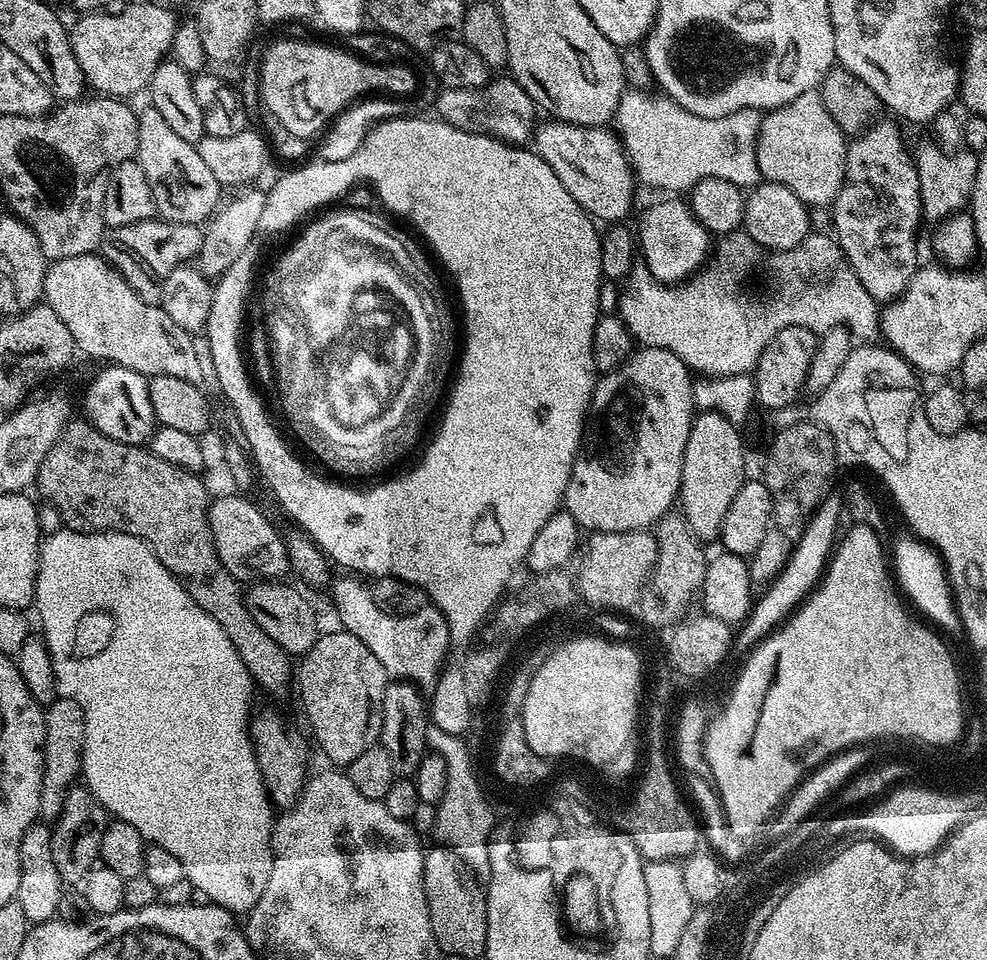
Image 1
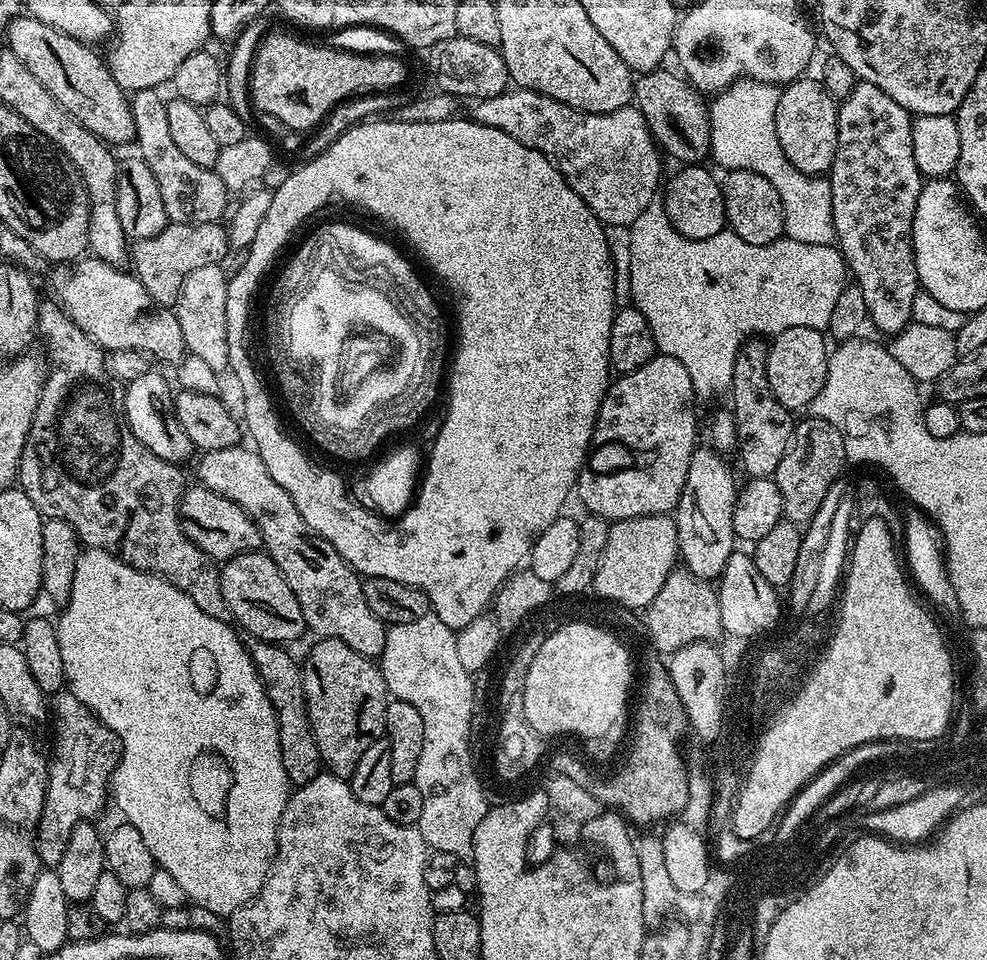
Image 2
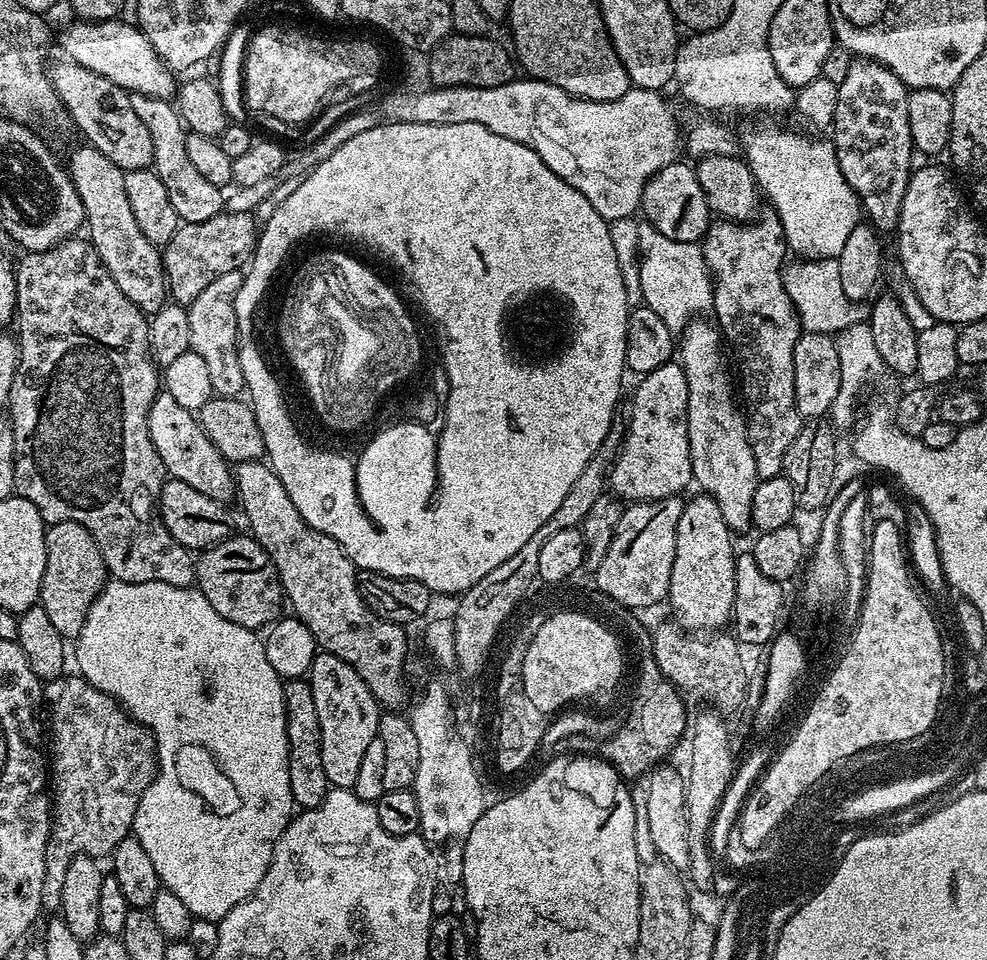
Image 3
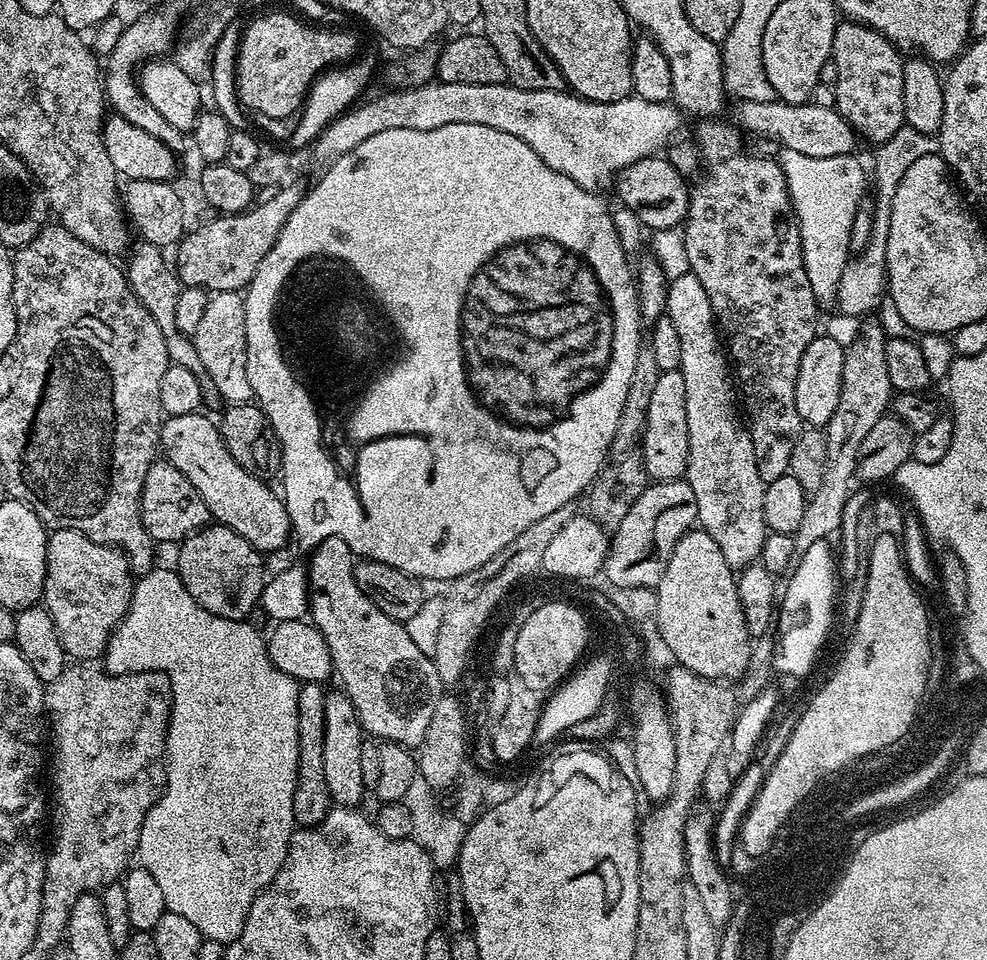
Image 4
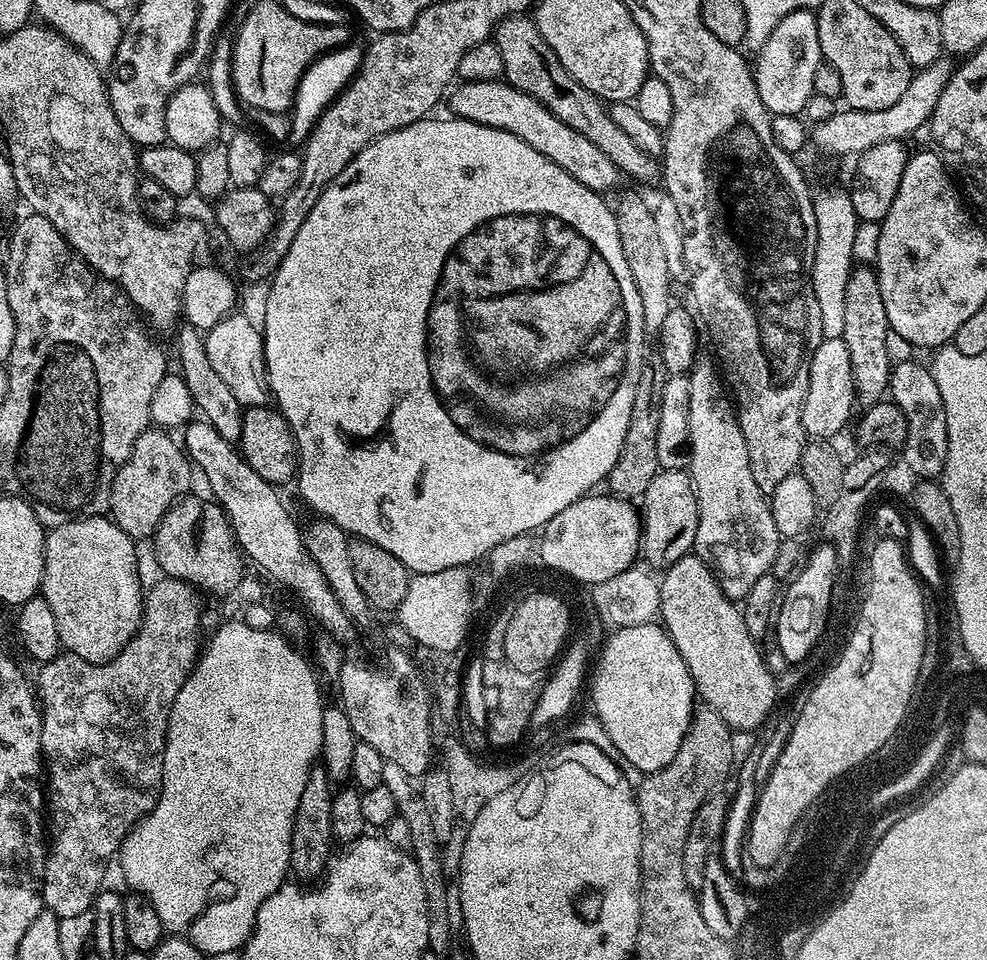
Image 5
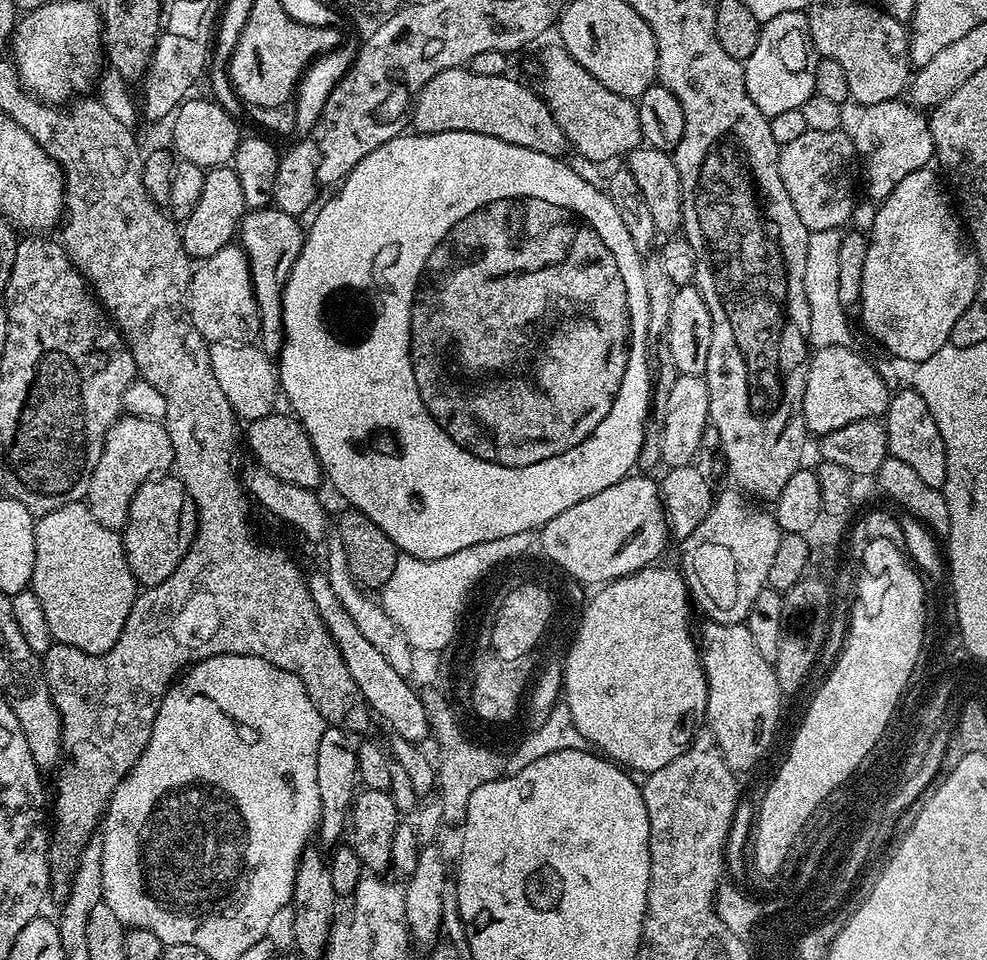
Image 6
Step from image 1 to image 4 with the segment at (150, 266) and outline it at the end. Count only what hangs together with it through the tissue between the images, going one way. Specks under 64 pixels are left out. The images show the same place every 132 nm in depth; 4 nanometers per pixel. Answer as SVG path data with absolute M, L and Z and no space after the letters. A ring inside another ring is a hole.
M285 182L275 189L264 201L253 203L247 212L216 214L196 229L185 231L184 239L175 245L174 267L180 283L185 288L203 288L205 292L240 292L247 289L254 278L262 258L270 254L270 246L278 242L286 218L294 214L298 202L302 202L305 185Z

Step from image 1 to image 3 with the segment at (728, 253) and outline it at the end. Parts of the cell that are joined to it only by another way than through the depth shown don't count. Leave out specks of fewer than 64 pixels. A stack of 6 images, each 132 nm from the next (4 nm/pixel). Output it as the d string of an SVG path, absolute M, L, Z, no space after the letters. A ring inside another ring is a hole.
M641 223L636 232L636 248L640 251L640 296L643 303L673 334L684 329L712 307L712 273L706 266L703 247L699 243L674 242L666 234L658 234L650 223ZM794 260L782 272L784 289L799 314L800 325L807 332L826 333L834 336L846 326L859 323L865 317L861 305L842 294L840 276L834 274L827 260Z

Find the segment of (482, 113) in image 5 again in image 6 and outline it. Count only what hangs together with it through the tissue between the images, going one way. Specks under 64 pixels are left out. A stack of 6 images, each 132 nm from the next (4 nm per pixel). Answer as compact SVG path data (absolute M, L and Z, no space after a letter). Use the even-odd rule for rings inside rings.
M467 67L442 70L434 74L434 78L430 78L430 82L426 82L426 86L415 96L410 113L411 127L417 133L426 134L486 134L538 154L563 157L570 145L566 134L562 134L562 126L554 122L554 114L550 114L539 91L532 89L531 92L526 85L512 79L511 75L482 78L482 74L469 72Z

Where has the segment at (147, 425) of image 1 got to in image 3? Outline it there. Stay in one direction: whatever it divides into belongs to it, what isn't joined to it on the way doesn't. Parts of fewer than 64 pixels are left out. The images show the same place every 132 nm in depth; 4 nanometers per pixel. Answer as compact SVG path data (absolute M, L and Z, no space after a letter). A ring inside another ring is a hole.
M157 392L148 411L148 429L154 450L158 450L158 458L162 458L164 471L171 479L194 486L194 490L206 494L206 498L214 498L222 505L227 505L228 499L231 501L235 497L236 481L228 461L218 454L218 446L206 438L194 413L178 406L168 392Z

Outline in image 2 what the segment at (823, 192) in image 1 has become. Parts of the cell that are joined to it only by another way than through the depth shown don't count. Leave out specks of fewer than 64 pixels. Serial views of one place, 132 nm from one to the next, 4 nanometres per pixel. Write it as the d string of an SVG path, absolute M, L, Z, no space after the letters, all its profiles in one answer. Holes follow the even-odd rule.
M801 78L783 85L774 126L778 142L792 165L807 176L824 176L831 173L834 154L838 150L838 104L819 79L808 79Z

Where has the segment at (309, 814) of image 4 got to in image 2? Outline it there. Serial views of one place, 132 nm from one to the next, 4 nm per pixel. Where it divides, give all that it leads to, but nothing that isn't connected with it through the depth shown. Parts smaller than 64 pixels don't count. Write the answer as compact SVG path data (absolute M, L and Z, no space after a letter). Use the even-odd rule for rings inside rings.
M253 639L247 645L250 658L258 670L258 678L270 698L270 706L278 722L278 750L282 750L282 767L286 769L289 785L299 786L310 782L322 771L322 761L318 754L318 742L314 742L314 730L308 717L304 670L299 659L288 653L287 647L268 644L265 640Z

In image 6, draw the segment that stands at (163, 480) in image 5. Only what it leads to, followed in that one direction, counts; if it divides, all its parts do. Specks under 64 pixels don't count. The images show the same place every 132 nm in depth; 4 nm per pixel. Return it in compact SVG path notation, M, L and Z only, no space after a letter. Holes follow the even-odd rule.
M124 414L117 420L106 436L102 458L94 466L94 478L90 478L90 490L86 503L90 514L102 526L120 532L128 521L130 502L134 494L147 480L159 477L173 467L174 446L170 434L161 422L150 422L146 418L134 418Z

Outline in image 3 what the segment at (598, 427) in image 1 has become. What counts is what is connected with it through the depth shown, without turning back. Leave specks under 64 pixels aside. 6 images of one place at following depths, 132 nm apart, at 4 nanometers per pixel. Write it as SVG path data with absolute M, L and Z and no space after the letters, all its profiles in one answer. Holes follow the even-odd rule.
M669 362L658 366L658 370L643 373L639 380L640 385L632 396L632 413L626 416L624 441L620 444L620 452L616 455L616 460L608 473L607 487L624 502L661 500L680 496L683 488L693 483L686 374L680 369L679 363Z

